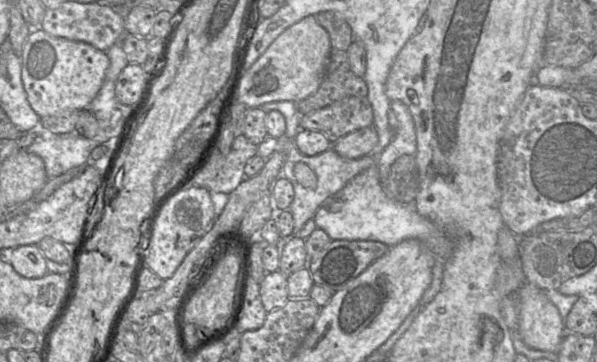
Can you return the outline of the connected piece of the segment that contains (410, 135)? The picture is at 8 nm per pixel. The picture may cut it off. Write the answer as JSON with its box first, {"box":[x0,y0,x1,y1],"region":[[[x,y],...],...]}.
{"box":[377,100,417,181],"region":[[[399,100],[391,101],[390,108],[398,121],[397,132],[383,152],[378,156],[377,166],[380,181],[385,180],[392,164],[402,155],[416,155],[417,141],[413,118],[408,107]]]}

